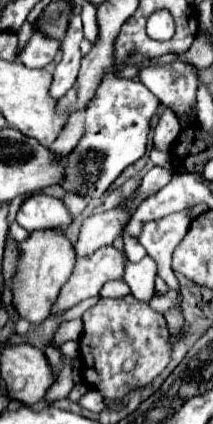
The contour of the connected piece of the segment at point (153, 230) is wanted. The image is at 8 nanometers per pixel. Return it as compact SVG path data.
M179 211L163 219L143 223L141 233L137 237L145 251L157 261L157 267L161 269L161 277L165 279L165 283L175 289L179 289L179 283L171 269L171 255L185 237L189 223L191 219L187 217L187 211Z

